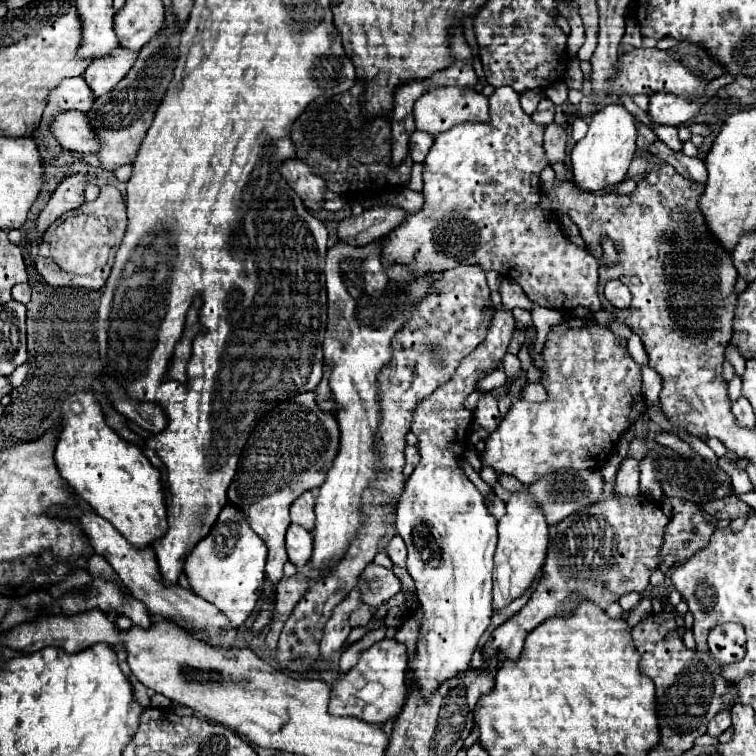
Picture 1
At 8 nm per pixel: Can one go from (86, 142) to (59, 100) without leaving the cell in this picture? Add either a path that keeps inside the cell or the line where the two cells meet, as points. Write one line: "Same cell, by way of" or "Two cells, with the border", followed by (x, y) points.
Two cells, with the border (58, 142), (50, 131), (51, 124), (53, 123), (55, 116), (61, 114), (62, 112), (67, 112), (70, 110), (85, 113)

